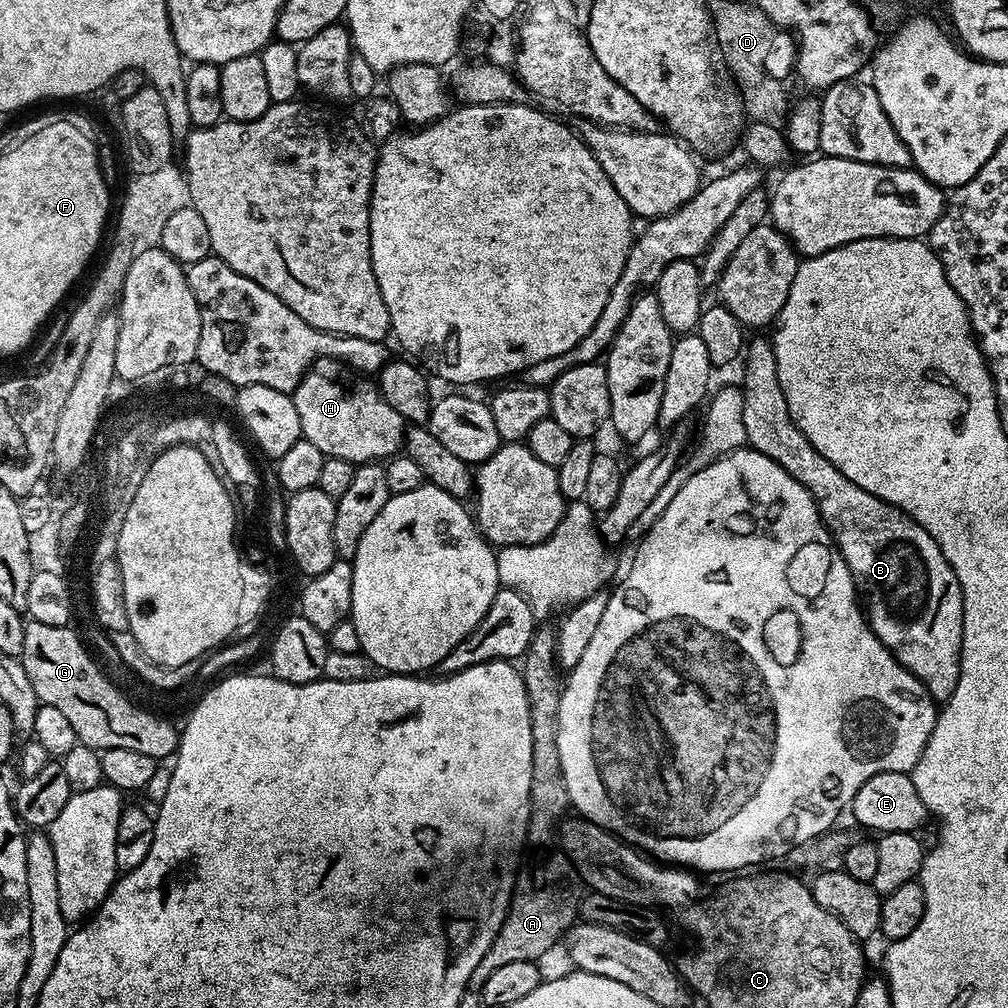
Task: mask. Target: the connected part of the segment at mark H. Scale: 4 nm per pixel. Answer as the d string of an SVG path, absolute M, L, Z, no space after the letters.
M320 370L309 371L296 391L291 393L303 439L314 442L326 458L342 458L353 466L384 462L401 451L406 422L398 410L392 409L381 398L375 383L367 384L364 378L339 380L336 376L316 371Z

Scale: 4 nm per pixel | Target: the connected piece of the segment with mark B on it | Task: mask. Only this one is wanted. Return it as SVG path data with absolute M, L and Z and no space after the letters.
M764 334L753 335L756 337L747 341L746 355L743 357L742 426L746 426L747 447L774 458L774 462L778 462L778 466L782 466L786 474L806 486L818 506L824 525L832 535L832 541L850 570L852 583L862 593L862 600L866 605L866 619L873 634L888 647L892 657L903 668L910 670L910 674L914 674L924 683L933 700L948 700L950 694L954 694L954 686L958 686L964 621L962 590L950 562L946 562L938 542L934 542L934 538L930 538L930 534L926 534L926 530L922 530L918 522L914 522L893 504L874 498L874 494L866 494L862 486L854 486L854 482L850 482L850 478L846 478L842 470L835 468L831 462L826 462L826 458L822 458L822 454L818 454L818 450L810 446L802 430L798 430L790 418L784 391L778 382L772 341L767 335L760 335Z

